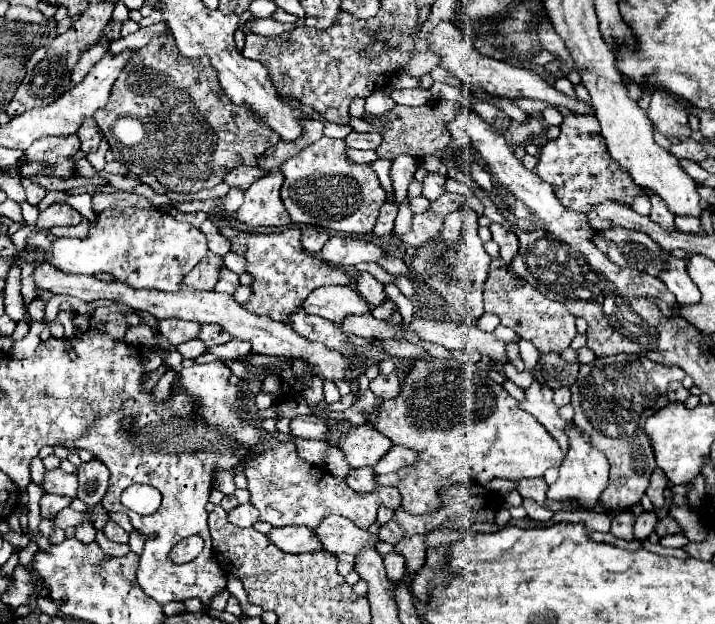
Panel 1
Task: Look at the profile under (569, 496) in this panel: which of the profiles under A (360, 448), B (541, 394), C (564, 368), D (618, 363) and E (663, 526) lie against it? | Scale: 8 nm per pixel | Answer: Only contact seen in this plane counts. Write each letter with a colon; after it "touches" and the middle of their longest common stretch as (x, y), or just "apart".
A: apart
B: touches (567, 438)
C: apart
D: touches (601, 454)
E: apart

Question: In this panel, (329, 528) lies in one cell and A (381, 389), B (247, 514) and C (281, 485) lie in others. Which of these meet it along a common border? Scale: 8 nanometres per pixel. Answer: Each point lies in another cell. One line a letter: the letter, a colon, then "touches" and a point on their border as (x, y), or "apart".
A: apart
B: apart
C: touches (341, 516)

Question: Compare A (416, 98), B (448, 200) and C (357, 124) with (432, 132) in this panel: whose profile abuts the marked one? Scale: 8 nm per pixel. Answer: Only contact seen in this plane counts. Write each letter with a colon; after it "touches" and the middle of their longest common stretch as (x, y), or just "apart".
A: touches (415, 106)
B: apart
C: touches (380, 127)

